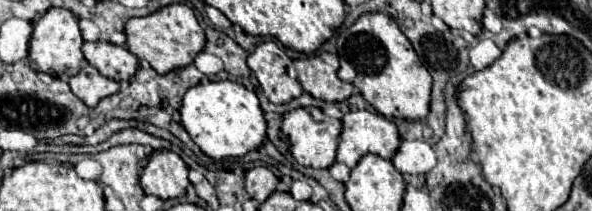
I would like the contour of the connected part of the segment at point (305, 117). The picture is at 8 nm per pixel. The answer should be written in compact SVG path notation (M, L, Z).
M297 108L283 116L281 132L287 136L289 152L299 164L311 168L329 168L335 162L337 142L341 134L341 120L325 116L319 108Z

